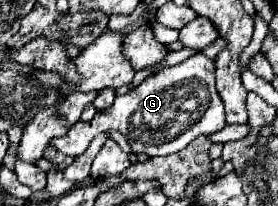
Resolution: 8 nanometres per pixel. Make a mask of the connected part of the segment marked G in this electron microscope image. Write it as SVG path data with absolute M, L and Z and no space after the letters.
M196 53L180 65L166 67L144 79L128 93L118 95L114 103L108 109L98 111L92 121L74 123L64 137L54 137L50 145L64 155L78 157L98 133L114 129L128 139L132 153L146 153L150 157L178 153L198 135L210 135L226 127L222 101L218 99L214 87L214 67L214 59L206 57L204 53Z

